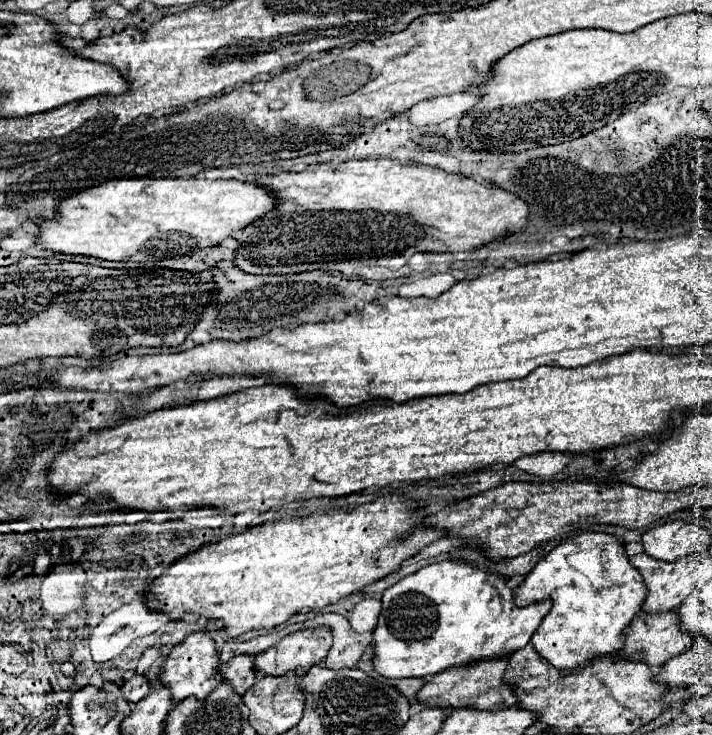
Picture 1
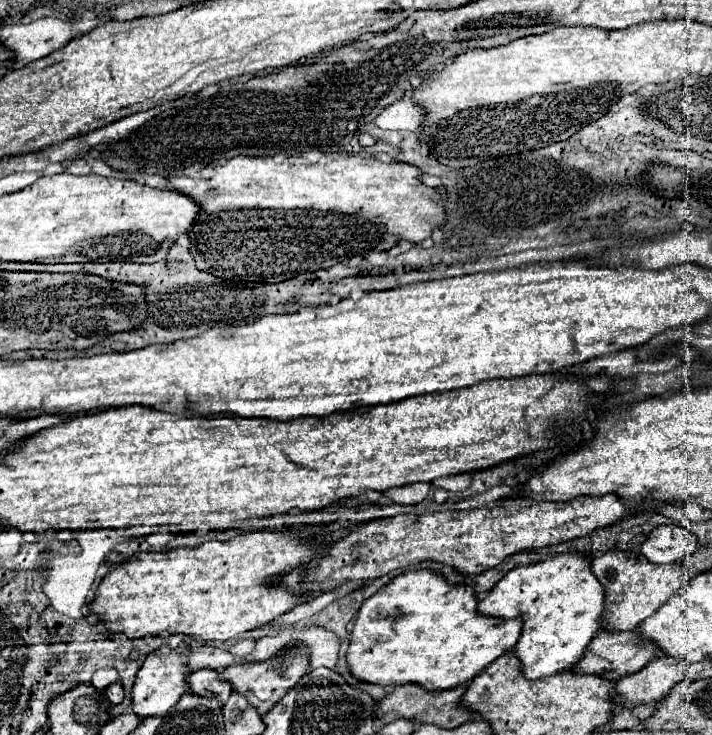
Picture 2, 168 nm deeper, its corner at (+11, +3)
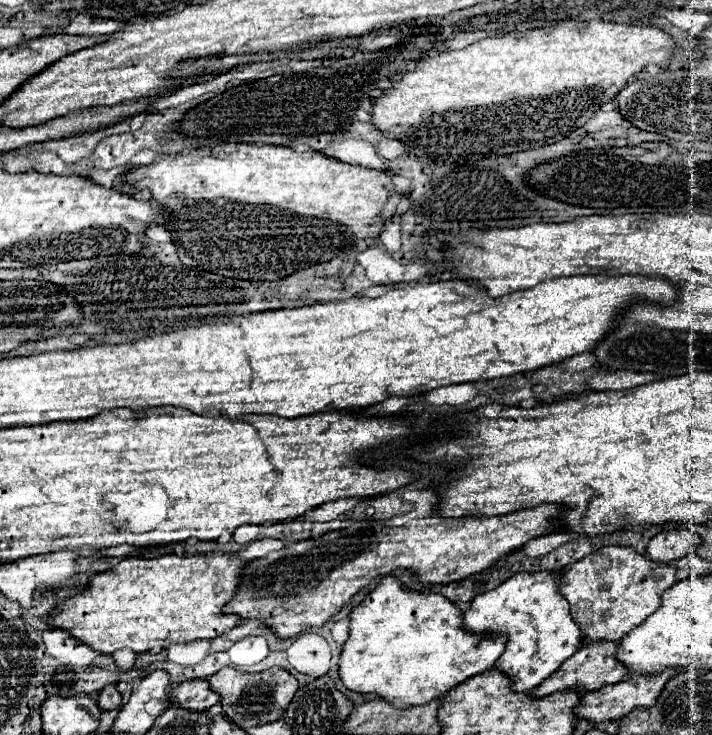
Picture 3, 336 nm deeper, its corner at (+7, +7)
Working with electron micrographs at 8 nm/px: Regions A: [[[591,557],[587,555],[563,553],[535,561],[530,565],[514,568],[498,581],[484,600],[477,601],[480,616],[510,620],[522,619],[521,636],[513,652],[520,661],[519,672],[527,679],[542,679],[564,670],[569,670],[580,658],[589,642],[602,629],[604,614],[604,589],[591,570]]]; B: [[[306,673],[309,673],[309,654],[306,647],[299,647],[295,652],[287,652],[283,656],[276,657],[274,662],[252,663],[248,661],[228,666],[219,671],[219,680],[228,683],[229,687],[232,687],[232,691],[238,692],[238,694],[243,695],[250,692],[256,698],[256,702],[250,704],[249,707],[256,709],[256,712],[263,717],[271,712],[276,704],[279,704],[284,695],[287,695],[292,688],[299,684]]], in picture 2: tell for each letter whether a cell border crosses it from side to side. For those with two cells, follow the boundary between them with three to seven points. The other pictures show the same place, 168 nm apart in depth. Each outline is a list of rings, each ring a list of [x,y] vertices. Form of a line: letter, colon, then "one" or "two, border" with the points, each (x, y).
A: one
B: one

